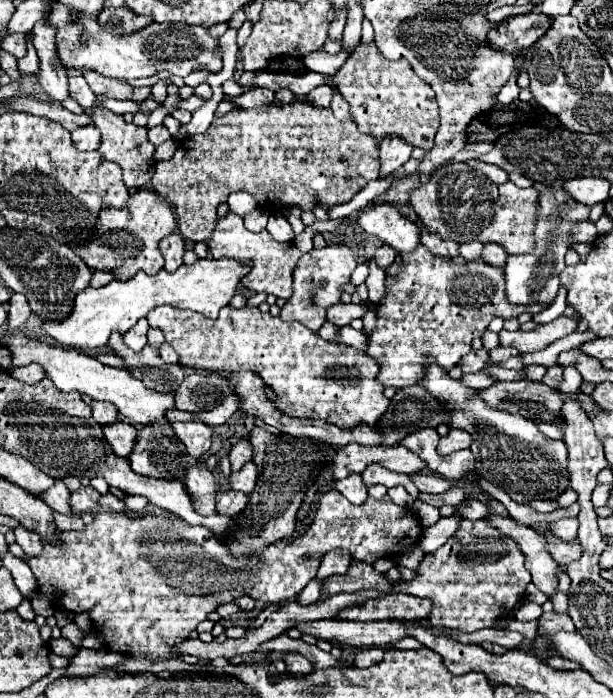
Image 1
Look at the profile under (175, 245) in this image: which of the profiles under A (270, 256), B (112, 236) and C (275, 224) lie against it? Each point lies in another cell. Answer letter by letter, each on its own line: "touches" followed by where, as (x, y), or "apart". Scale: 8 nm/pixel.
A: apart
B: touches (159, 248)
C: apart

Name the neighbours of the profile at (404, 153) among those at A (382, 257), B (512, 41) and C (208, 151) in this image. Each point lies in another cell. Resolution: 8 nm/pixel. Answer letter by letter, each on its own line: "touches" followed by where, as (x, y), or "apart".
A: apart
B: apart
C: touches (379, 160)

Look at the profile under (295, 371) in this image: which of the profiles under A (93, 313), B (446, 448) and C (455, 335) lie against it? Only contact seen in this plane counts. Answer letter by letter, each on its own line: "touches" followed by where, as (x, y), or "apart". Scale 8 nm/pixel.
A: touches (189, 309)
B: apart
C: touches (379, 369)

